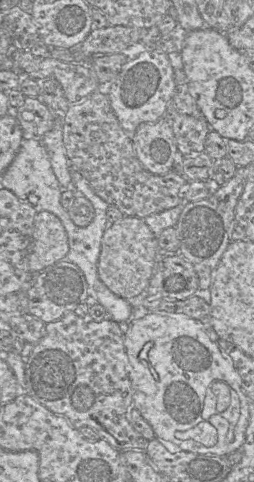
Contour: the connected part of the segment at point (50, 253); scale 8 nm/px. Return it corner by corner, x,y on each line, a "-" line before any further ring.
48,211
37,212
28,258
31,274
39,273
63,260
68,251
68,236
60,219

